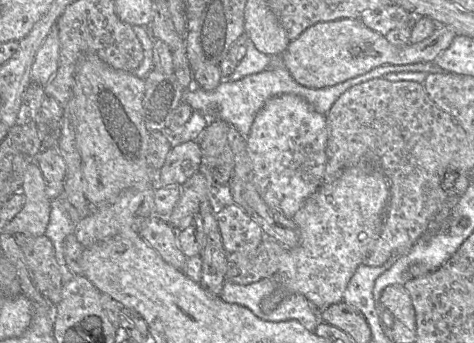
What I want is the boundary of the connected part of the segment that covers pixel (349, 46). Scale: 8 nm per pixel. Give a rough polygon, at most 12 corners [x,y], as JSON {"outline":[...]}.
{"outline":[[361,19],[319,22],[282,59],[320,89],[382,65],[434,62],[456,36],[439,25],[398,47]]}

